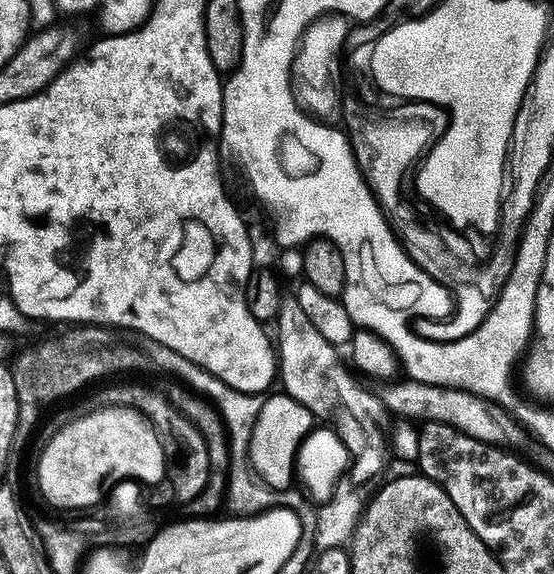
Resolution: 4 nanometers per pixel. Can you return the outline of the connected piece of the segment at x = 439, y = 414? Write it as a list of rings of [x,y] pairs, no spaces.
[[[400,377],[398,380],[387,380],[382,383],[383,386],[377,390],[380,404],[384,411],[392,410],[395,414],[400,414],[403,418],[416,418],[416,423],[424,422],[440,422],[441,424],[449,424],[453,428],[457,428],[461,432],[465,432],[469,436],[473,436],[482,442],[502,444],[507,448],[519,448],[515,446],[523,446],[527,442],[528,431],[516,419],[512,418],[508,411],[503,407],[491,402],[487,398],[483,398],[480,394],[474,394],[468,390],[457,386],[434,386],[433,384],[425,384],[417,381],[416,378]]]

